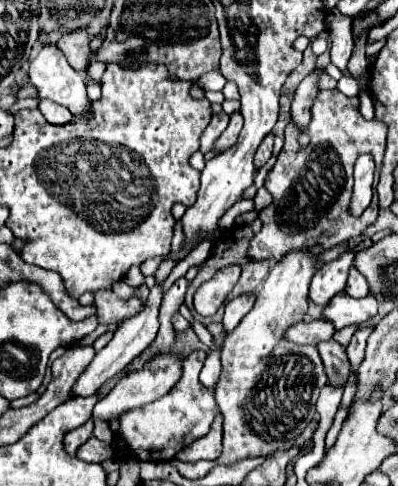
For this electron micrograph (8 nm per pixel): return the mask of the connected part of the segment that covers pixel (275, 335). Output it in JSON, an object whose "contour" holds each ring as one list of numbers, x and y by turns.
{"contour":[[291,250,289,254,285,254,285,258,281,258,281,262,275,262,273,268,269,270,269,276,267,280,261,284,259,292,257,292,257,298,255,298,255,306,251,308,251,312,239,322,239,326,225,336,225,342,223,342,223,350,221,350,221,362,223,362,223,370,221,370,221,378,215,386,215,400,217,400,217,406,225,418,225,424,223,424,223,454,221,458,217,460,217,464,235,464,243,458,261,458,261,456,267,456,275,450,283,450,285,448,285,438,289,438,291,442,307,428,307,424,315,418,317,410,315,410,315,402,319,398,319,392,323,386,327,386,327,376,325,376,325,370,323,370,323,362,319,358,319,352,315,346,301,346,301,344,295,344,295,342,289,342,285,338,285,330,297,322,303,320,303,316,307,314,307,292,309,292,309,282,315,274,319,266,319,256,315,250]]}

